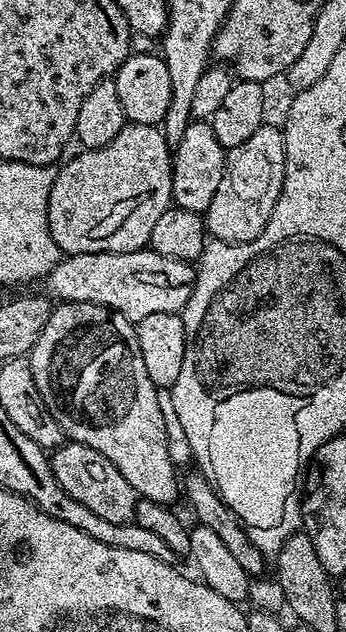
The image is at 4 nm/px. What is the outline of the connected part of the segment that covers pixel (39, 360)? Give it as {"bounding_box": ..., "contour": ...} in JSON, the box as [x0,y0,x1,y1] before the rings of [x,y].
{"bounding_box":[29,303,181,506],"contour":[[[60,303],[52,307],[49,322],[45,322],[45,330],[41,330],[37,342],[31,347],[29,359],[39,396],[74,443],[105,454],[105,458],[121,470],[125,482],[133,486],[136,497],[168,506],[180,499],[181,480],[178,475],[175,477],[175,464],[167,445],[167,420],[159,405],[161,392],[145,370],[132,321],[100,304]]]}

